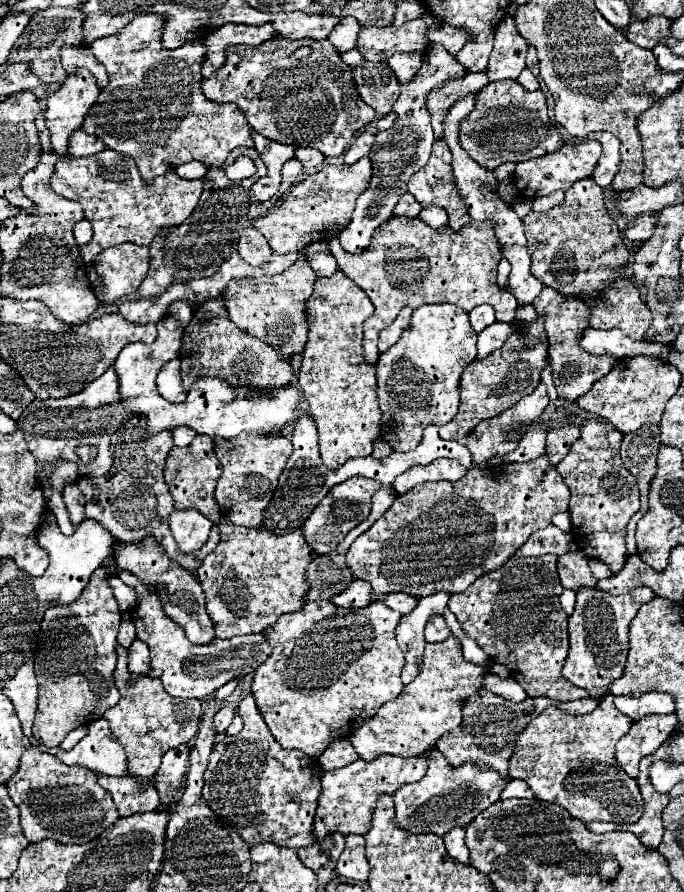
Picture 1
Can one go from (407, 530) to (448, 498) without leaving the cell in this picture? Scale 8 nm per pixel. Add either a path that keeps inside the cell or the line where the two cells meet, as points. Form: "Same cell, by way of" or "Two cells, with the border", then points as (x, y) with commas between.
Same cell, by way of (430, 520)

